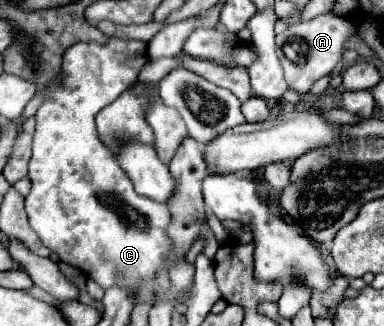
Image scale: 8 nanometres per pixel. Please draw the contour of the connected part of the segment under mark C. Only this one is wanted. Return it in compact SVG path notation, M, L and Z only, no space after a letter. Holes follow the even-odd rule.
M111 37L105 45L99 43L77 43L69 47L63 55L63 83L55 91L51 91L45 99L45 103L39 107L35 119L37 129L33 137L33 157L29 163L29 179L33 181L33 189L25 199L25 211L29 215L31 227L41 237L43 245L59 255L59 261L81 269L91 281L95 281L103 289L121 287L127 291L135 303L159 303L159 301L173 301L173 303L185 303L187 293L193 287L193 275L195 265L187 263L183 257L171 257L173 241L167 233L167 227L171 223L171 213L167 205L155 203L151 199L145 199L133 191L133 183L127 177L127 173L119 167L115 155L107 151L97 135L95 129L95 115L109 103L113 103L127 87L131 87L137 81L137 75L141 67L147 63L147 43L145 41L123 41L117 37ZM105 203L117 203L131 207L135 217L123 215L123 211L105 209L111 205ZM161 269L167 269L171 287L163 293L155 293L155 277Z

